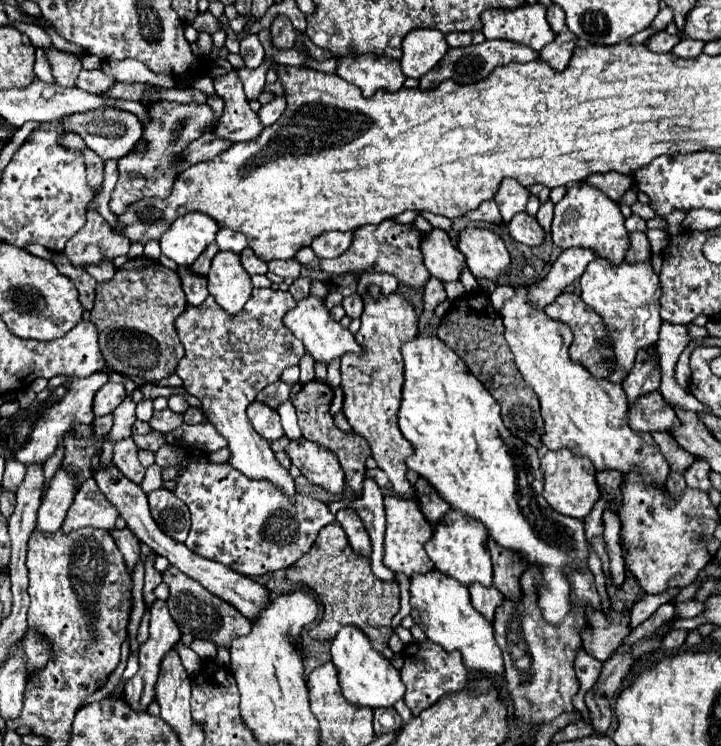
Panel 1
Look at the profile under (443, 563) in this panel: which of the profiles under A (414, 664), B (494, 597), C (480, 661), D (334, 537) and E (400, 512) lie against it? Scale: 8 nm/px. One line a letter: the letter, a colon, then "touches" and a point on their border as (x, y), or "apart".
A: apart
B: touches (481, 584)
C: touches (451, 577)
D: apart
E: touches (425, 549)

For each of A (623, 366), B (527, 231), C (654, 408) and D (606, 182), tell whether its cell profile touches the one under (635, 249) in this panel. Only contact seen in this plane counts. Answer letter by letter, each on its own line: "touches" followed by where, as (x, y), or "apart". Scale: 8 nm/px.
A: touches (637, 262)
B: apart
C: apart
D: apart

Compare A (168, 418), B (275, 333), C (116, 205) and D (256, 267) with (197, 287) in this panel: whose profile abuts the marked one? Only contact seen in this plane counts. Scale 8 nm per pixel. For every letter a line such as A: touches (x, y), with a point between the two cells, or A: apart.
A: apart
B: touches (200, 303)
C: apart
D: apart

